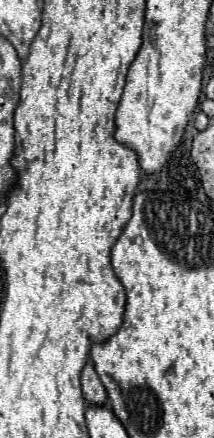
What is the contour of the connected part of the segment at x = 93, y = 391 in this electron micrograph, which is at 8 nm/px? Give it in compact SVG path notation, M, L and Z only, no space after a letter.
M88 360L82 374L80 374L80 382L82 382L82 392L84 392L84 398L86 402L90 404L106 404L108 396L106 396L106 390L94 370L94 364Z

